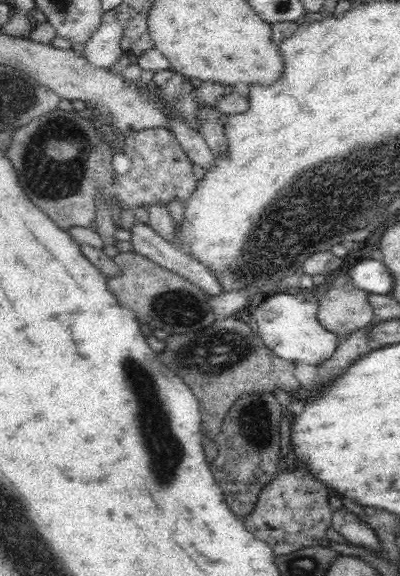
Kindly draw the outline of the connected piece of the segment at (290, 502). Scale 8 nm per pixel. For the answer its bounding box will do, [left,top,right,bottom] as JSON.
[242,471,332,555]

